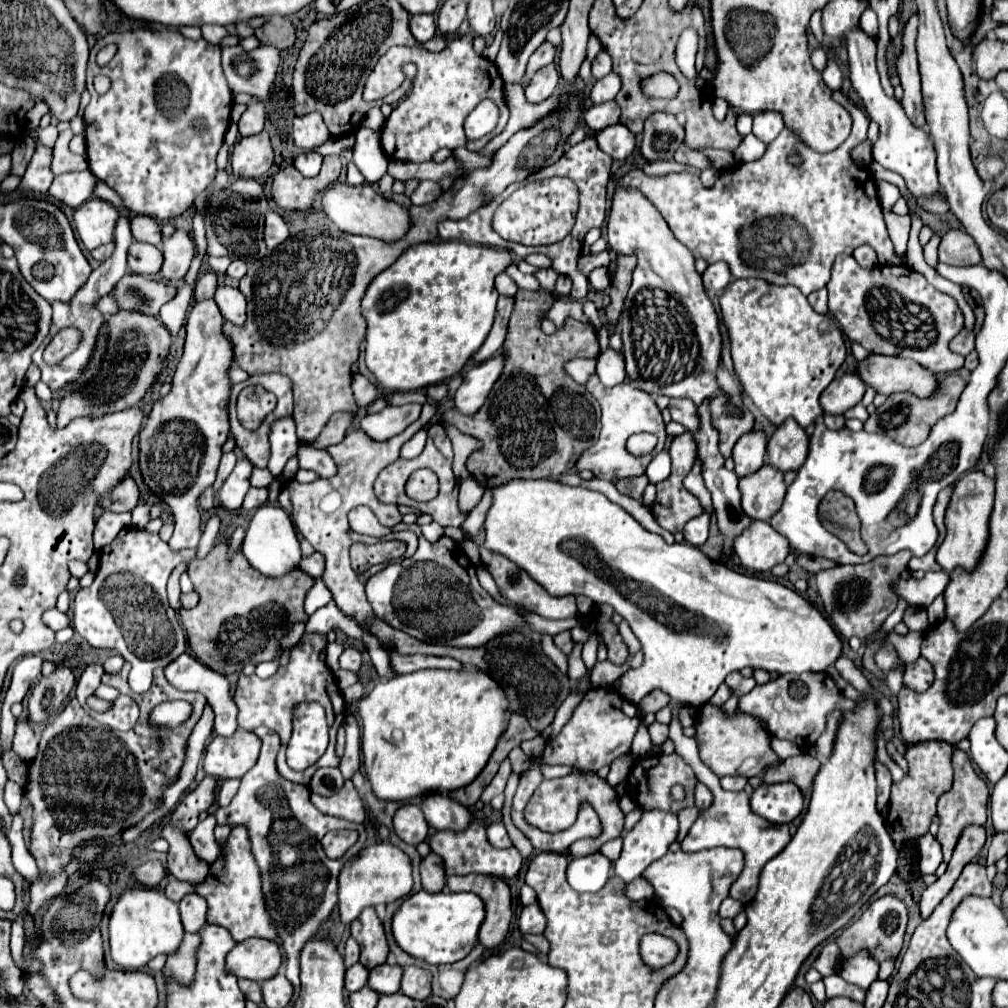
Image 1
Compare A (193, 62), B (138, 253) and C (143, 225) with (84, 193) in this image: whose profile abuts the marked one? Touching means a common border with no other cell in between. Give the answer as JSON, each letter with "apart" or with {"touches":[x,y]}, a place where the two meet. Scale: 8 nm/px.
{"A":{"touches":[92,173]},"B":"apart","C":"apart"}

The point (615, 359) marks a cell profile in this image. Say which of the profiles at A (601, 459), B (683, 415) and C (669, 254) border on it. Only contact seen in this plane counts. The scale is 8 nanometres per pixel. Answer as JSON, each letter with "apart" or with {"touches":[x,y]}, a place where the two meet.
{"A":{"touches":[604,384]},"B":"apart","C":{"touches":[624,366]}}

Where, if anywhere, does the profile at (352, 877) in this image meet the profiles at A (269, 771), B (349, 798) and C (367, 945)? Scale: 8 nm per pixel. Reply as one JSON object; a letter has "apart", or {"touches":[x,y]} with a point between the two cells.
{"A":{"touches":[342,867]},"B":"apart","C":{"touches":[360,913]}}

